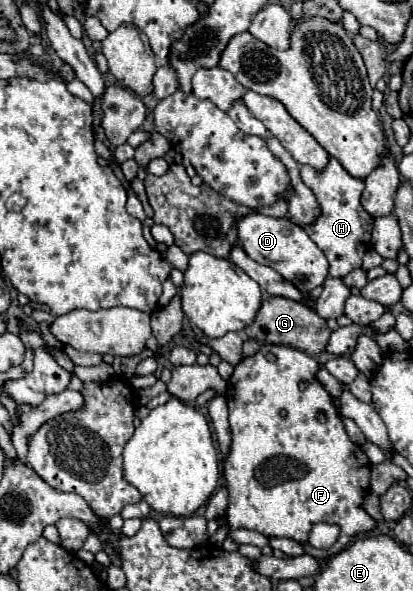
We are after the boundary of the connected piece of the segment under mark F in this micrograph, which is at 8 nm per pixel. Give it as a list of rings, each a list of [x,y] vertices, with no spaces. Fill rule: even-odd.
[[[263,344],[257,354],[243,358],[227,384],[229,424],[231,424],[231,448],[223,464],[223,476],[229,492],[229,506],[225,512],[227,526],[231,530],[247,528],[265,536],[285,536],[301,542],[303,550],[319,560],[327,560],[341,552],[349,542],[363,532],[371,532],[377,522],[363,510],[363,498],[369,494],[371,462],[347,436],[341,416],[327,394],[327,390],[315,380],[319,364],[303,350],[279,344]],[[285,410],[285,418],[281,416]],[[325,412],[327,420],[319,422],[317,414]],[[317,522],[337,524],[341,534],[329,550],[317,550],[309,544],[307,534]]]

